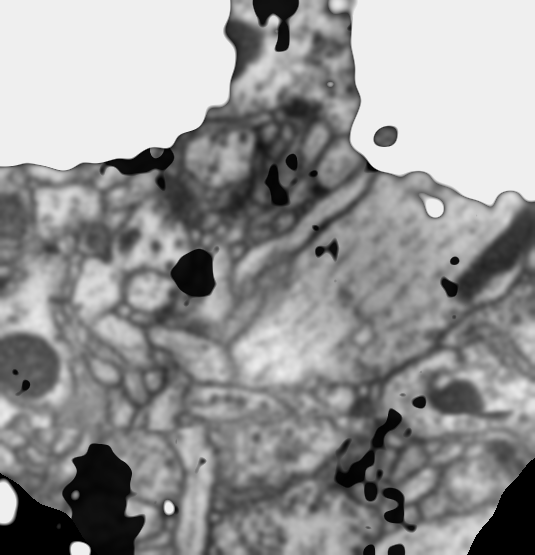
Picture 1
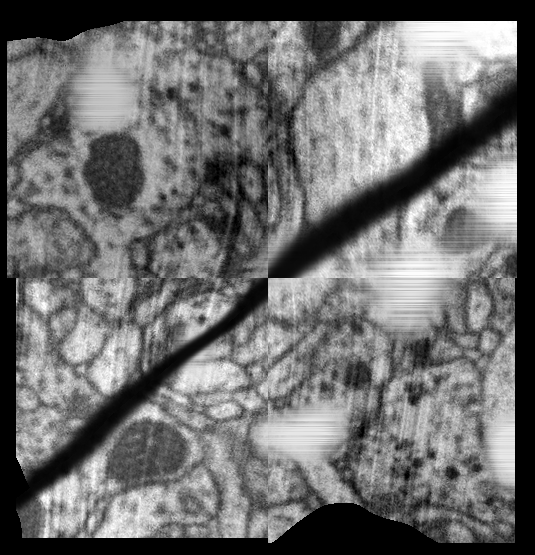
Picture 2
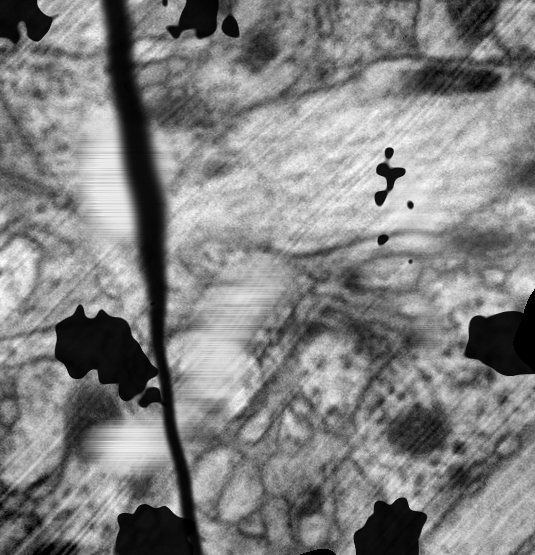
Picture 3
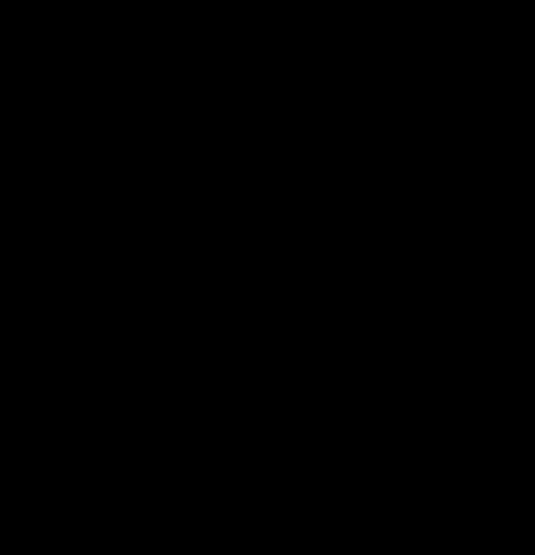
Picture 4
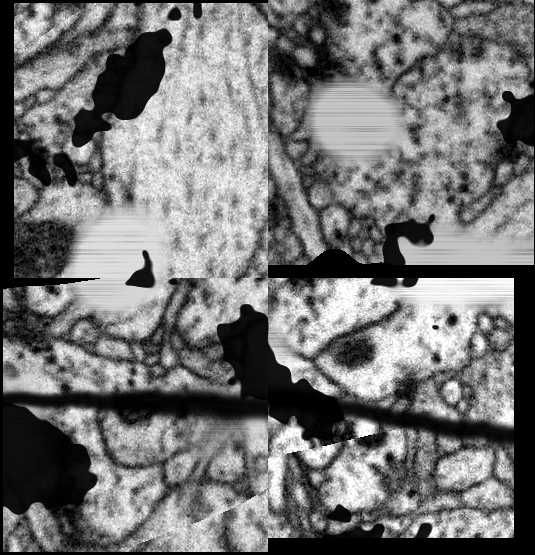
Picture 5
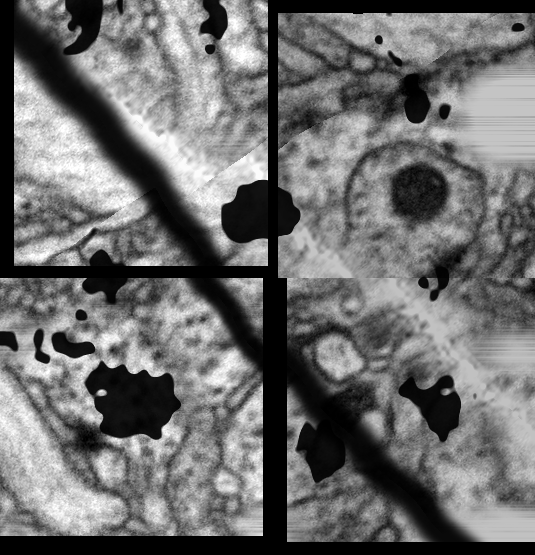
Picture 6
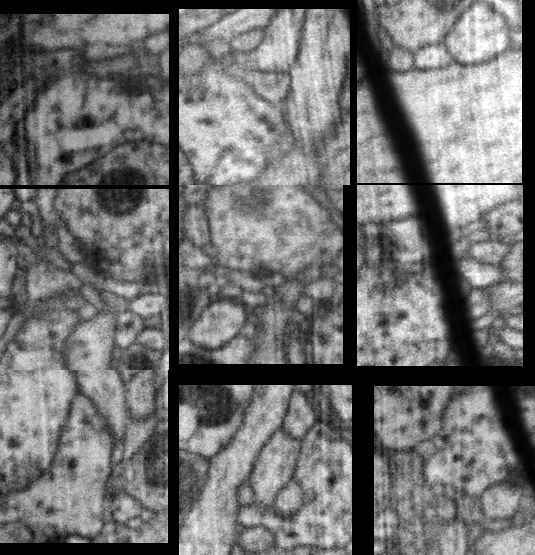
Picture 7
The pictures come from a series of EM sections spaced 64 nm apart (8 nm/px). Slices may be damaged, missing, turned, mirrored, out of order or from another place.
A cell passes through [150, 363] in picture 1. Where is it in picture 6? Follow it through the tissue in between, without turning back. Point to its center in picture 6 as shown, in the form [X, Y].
[407, 422]

